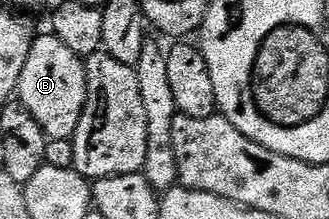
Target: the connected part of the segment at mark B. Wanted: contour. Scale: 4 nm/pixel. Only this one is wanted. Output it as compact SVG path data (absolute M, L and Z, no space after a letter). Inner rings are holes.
M41 33L34 39L24 70L17 79L18 101L35 118L48 139L67 138L85 118L87 109L87 68L54 33Z

